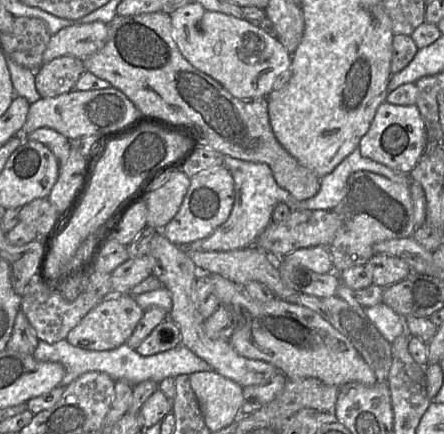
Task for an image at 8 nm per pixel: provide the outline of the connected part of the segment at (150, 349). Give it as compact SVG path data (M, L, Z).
M169 317L164 319L135 349L143 356L152 356L171 350L181 344L181 332Z

